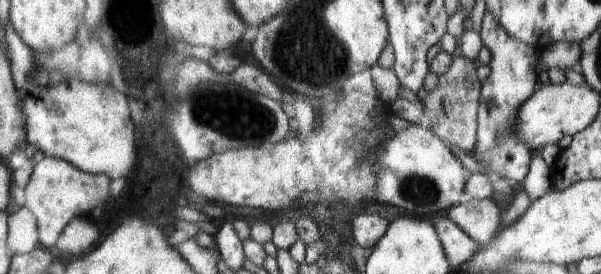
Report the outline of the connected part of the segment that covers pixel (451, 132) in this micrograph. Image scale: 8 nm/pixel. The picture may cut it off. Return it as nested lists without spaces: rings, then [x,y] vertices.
[[[458,52],[452,58],[449,69],[437,77],[434,91],[423,99],[423,123],[449,148],[457,147],[471,153],[477,145],[477,113],[481,93],[481,81],[473,61]]]

